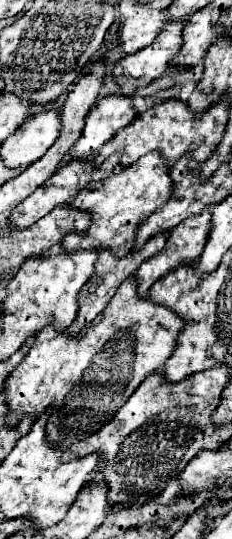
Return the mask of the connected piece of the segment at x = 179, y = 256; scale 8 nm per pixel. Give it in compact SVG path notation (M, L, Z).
M210 208L202 210L202 214L196 214L188 220L182 220L182 224L178 224L170 232L170 240L166 242L166 248L162 252L158 252L156 256L152 256L150 260L146 260L138 268L138 272L136 272L136 276L140 280L138 294L148 296L150 286L162 274L174 270L180 264L194 262L194 258L198 258L204 250L204 244L210 236L210 228L212 228Z

